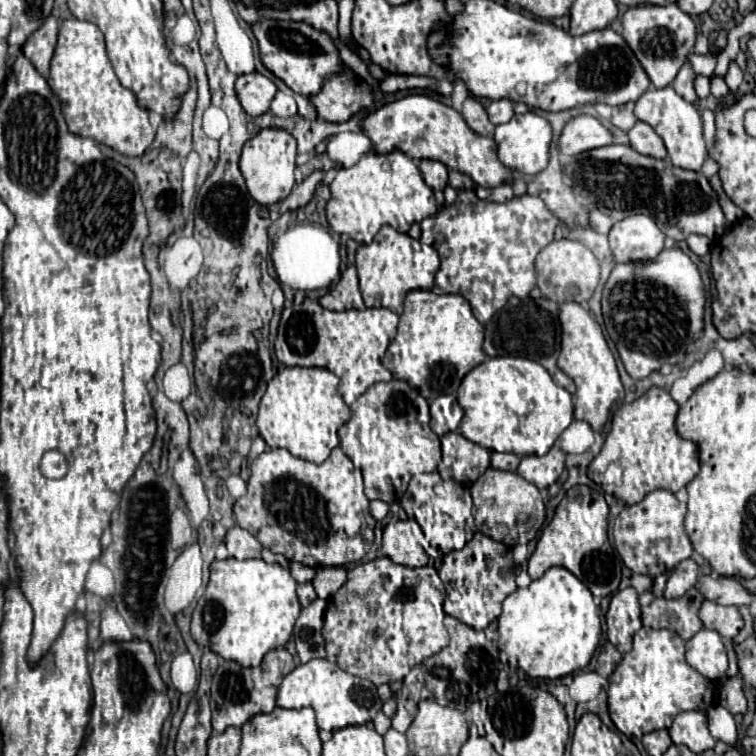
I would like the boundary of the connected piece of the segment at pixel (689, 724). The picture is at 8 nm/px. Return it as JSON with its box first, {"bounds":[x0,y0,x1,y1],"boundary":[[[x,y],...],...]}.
{"bounds":[669,711,717,753],"boundary":[[[685,711],[677,715],[669,727],[669,735],[675,745],[687,745],[693,753],[713,749],[717,739],[707,729],[707,717],[701,711]]]}

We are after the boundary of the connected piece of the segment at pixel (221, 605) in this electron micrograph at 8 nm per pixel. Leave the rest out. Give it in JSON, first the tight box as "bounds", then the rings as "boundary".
{"bounds":[191,557,301,667],"boundary":[[[233,557],[225,561],[213,561],[211,563],[211,577],[205,589],[205,595],[197,601],[197,607],[193,611],[191,619],[191,635],[201,645],[211,649],[213,653],[221,655],[223,659],[237,661],[243,667],[257,667],[265,653],[283,647],[291,633],[293,625],[301,613],[299,599],[295,595],[295,579],[291,577],[289,569],[281,567],[279,563],[265,563],[263,559],[245,559],[237,561]]]}

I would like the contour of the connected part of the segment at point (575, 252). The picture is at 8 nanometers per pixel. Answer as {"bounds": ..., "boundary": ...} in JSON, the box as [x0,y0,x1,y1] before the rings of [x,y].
{"bounds":[535,239,599,303],"boundary":[[[559,239],[551,241],[547,247],[543,247],[535,259],[535,271],[537,271],[537,287],[541,289],[543,297],[555,301],[555,303],[567,303],[567,301],[579,301],[587,303],[599,283],[599,261],[595,255],[575,239]]]}

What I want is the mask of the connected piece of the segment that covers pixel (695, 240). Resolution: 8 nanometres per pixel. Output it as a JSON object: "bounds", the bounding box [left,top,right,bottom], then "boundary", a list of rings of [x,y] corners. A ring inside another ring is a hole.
{"bounds":[687,235,711,257],"boundary":[[[691,235],[691,237],[687,239],[687,245],[689,245],[689,249],[691,249],[695,255],[705,257],[705,255],[709,253],[711,241],[709,241],[707,237],[703,237],[703,235]]]}

